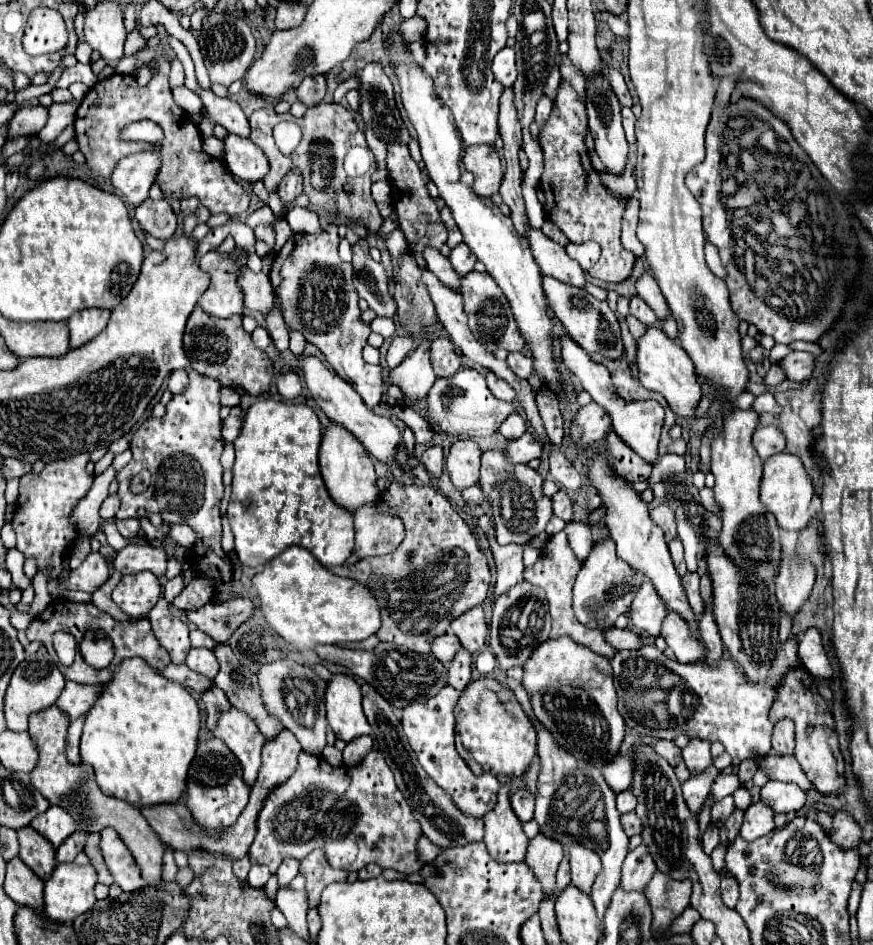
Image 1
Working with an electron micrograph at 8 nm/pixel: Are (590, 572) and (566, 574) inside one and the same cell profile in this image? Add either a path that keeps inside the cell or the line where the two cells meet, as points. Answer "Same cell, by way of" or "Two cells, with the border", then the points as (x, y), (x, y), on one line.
Two cells, with the border (581, 563), (581, 570), (577, 575), (572, 592), (573, 609), (577, 619), (583, 625), (606, 630)

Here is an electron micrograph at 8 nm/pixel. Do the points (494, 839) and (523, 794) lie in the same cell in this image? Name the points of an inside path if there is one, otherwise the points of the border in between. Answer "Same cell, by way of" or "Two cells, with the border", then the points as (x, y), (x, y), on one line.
Two cells, with the border (511, 794), (510, 802), (513, 811), (515, 812), (517, 819), (519, 819), (519, 821), (521, 821), (522, 824)

